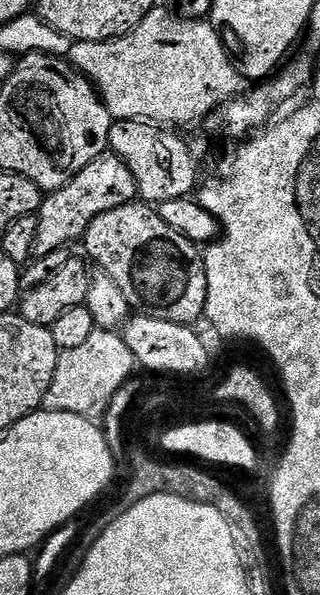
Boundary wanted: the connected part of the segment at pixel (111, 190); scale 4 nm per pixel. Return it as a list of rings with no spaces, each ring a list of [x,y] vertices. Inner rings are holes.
[[[115,154],[100,156],[86,166],[66,186],[45,195],[40,211],[35,218],[38,222],[36,252],[40,256],[50,254],[59,248],[68,248],[72,243],[83,241],[88,223],[98,214],[112,210],[137,199],[136,180],[126,162]]]

